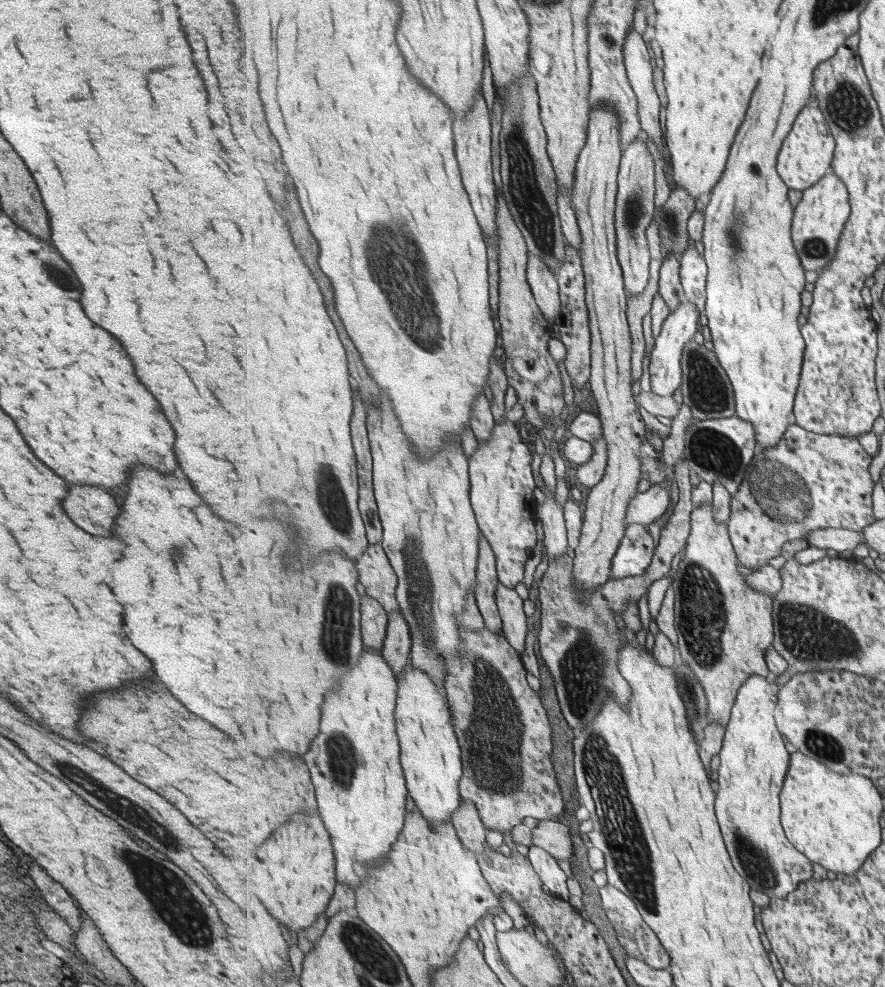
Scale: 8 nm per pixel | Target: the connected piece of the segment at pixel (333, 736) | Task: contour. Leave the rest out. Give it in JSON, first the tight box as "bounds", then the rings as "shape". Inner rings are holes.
{"bounds":[305,648,410,890],"shape":[[[365,648],[361,664],[351,672],[351,676],[341,680],[341,690],[327,696],[323,704],[323,730],[305,756],[317,786],[320,817],[332,836],[338,883],[349,885],[355,890],[365,881],[369,871],[393,851],[393,846],[399,841],[399,835],[406,826],[407,796],[410,790],[402,765],[402,746],[395,718],[398,684],[395,671],[381,651]]]}

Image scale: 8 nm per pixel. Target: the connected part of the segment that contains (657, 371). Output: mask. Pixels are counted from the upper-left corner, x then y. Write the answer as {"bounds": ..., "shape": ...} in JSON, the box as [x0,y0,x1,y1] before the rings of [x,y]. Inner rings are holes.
{"bounds":[650,300,701,398],"shape":[[[687,300],[685,304],[679,305],[664,320],[650,356],[650,389],[655,395],[659,395],[661,398],[671,398],[680,389],[683,381],[681,360],[684,346],[687,346],[688,342],[695,338],[697,330],[700,330],[699,318],[701,318],[700,308],[694,302]]]}

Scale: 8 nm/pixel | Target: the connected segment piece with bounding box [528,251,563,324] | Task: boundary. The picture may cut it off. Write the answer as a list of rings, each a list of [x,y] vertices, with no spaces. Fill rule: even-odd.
[[[528,251],[528,281],[539,308],[549,322],[559,324],[563,301],[557,275],[532,252]]]

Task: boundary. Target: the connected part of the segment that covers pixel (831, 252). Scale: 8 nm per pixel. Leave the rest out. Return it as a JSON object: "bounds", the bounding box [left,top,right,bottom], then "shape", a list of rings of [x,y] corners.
{"bounds":[792,169,851,272],"shape":[[[832,169],[817,184],[803,191],[802,199],[796,206],[792,235],[805,270],[819,272],[835,260],[843,229],[851,213],[849,189]]]}

